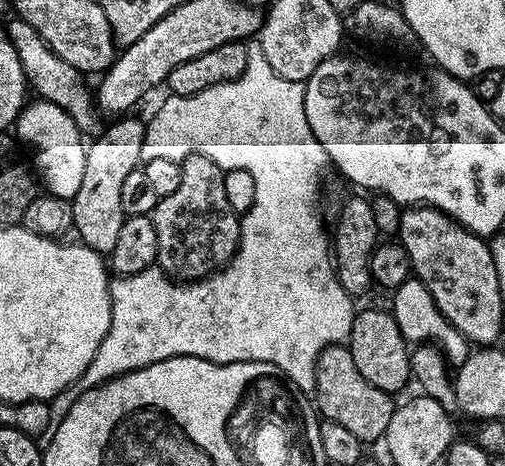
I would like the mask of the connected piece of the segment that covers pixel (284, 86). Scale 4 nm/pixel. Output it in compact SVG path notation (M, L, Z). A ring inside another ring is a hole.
M257 44L251 46L251 50L246 54L246 67L243 68L242 75L235 82L233 80L215 82L214 85L204 88L204 92L193 94L187 98L166 96L162 107L151 118L148 118L144 132L144 144L140 144L140 156L143 163L148 160L176 160L182 163L188 156L199 154L200 156L208 156L208 160L212 160L222 167L223 171L252 172L252 180L256 180L256 204L252 204L250 211L241 219L242 235L238 241L238 250L227 266L223 266L221 270L215 270L207 278L199 278L196 282L179 282L157 268L115 277L110 284L110 327L108 332L104 336L92 364L88 364L88 368L84 368L84 372L74 381L74 385L64 388L55 398L49 399L51 427L58 426L60 420L64 420L64 416L68 416L68 408L72 408L72 404L76 404L78 397L94 386L98 386L110 378L118 378L122 374L144 368L148 364L156 364L160 360L168 360L176 356L196 356L209 362L221 363L267 362L278 366L307 396L310 396L313 395L316 388L316 362L324 352L324 348L337 346L349 339L352 332L352 320L356 313L355 299L340 284L332 257L332 238L328 233L328 226L322 223L322 210L318 207L322 202L322 177L326 174L326 166L328 170L328 159L324 148L308 128L308 120L304 112L306 87L301 82L284 80L284 76L277 74L272 68L272 64L268 64L261 46Z

